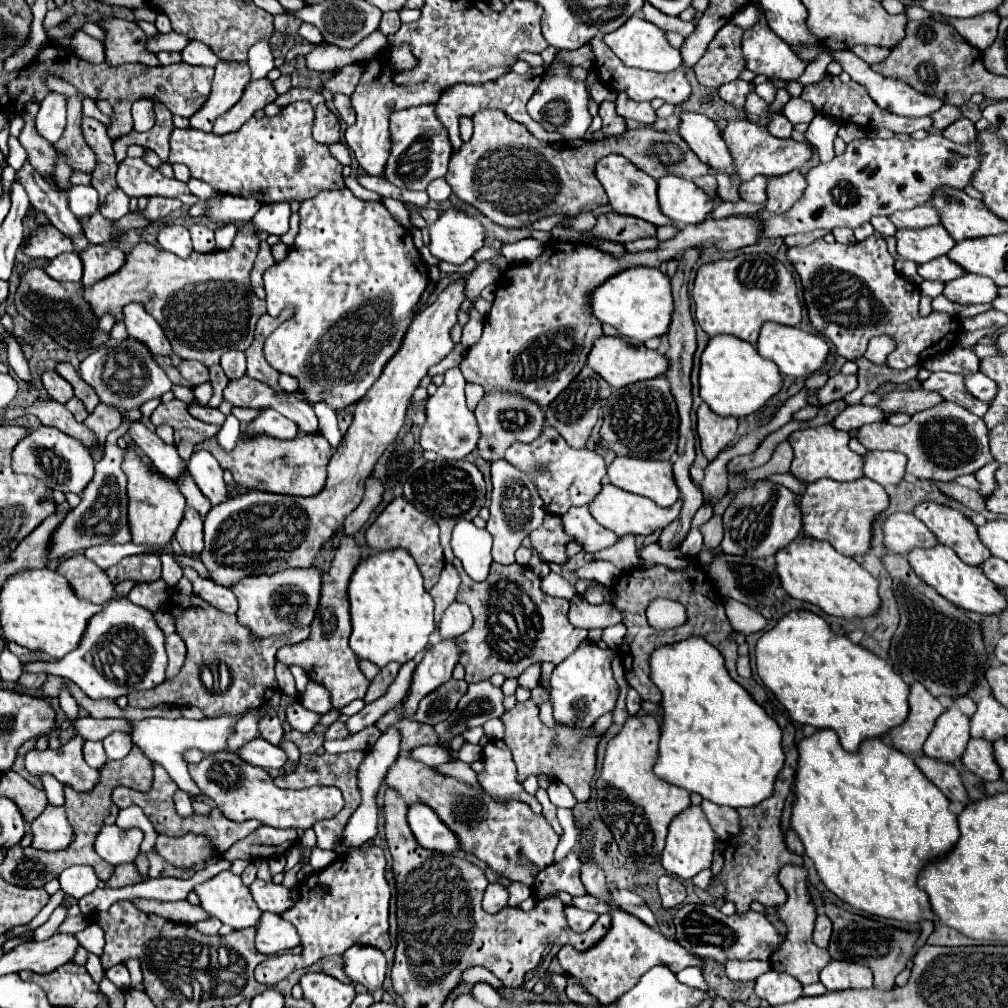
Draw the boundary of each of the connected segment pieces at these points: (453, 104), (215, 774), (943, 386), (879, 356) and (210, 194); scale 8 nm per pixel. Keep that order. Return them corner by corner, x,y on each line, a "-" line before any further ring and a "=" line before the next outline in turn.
547,48
545,54
543,54
543,66
537,66
537,68
531,68
529,72
525,74
513,74
509,72
507,76
499,76
499,80
491,80
487,84
455,84
451,86
443,96
441,100
435,104
437,108
437,116
441,120
441,124
449,130
449,136
451,136
451,144
453,144
453,152
459,152
461,148
461,136
459,136
459,120
463,116
467,118
473,118
475,112
483,110
483,108
495,108
495,110
501,110
505,112
509,118
513,118
515,122
521,122
537,140
543,140
543,142
559,142
563,136
559,136
559,132
549,132
545,130
541,124
537,124
535,120
529,120
529,114
525,110
525,104
527,100
533,96
533,92
537,90
539,82
541,82
541,76
545,74
545,70
549,68
549,64
553,62
555,58
555,48
=
229,750
209,754
199,764
189,764
189,774
201,792
211,798
223,816
233,822
245,822
253,818
273,828
307,830
313,828
313,824
319,820
333,818
343,808
343,796
339,788
313,786
305,790
279,790
267,770
243,762
237,752
=
935,372
929,376
929,380
925,380
923,390
927,392
939,392
943,396
943,400
947,402
955,402
959,406
963,406
965,410
973,412
975,416
985,416
987,412
987,404
975,400
971,394
965,392
963,388
963,376
961,374
951,374
951,372
=
877,336
877,338
873,338
871,342
869,342
869,348
867,348
867,352
865,352
865,358
869,360
869,362
873,362
873,364
883,364
885,360
887,360
887,356
893,352
893,346
895,342
891,340
891,338
887,338
887,336
=
191,178
191,180
187,182
187,186
191,188
191,192
193,192
199,200
209,200
209,198
215,198
215,196
223,198
223,196
225,196
223,192
217,192
215,188
211,188
207,182
201,182
201,180
195,180
195,178

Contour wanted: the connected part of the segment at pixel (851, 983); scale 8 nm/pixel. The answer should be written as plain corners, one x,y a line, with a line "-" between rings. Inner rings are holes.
833,960
821,970
821,982
827,990
849,990
849,988
871,988
873,972
867,966
855,962

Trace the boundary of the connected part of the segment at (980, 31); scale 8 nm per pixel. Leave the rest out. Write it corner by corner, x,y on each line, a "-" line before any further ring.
985,12
975,18
943,18
943,16
933,16
935,20
947,20
971,46
979,48
979,52
985,52
997,36
997,26
999,26
999,16
997,12

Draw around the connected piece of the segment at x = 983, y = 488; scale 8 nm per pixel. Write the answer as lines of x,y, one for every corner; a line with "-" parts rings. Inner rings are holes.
991,462
991,464
987,464
987,466
979,468
979,472
975,472
975,474
973,474
973,476
977,478
977,482
979,482
977,492
979,492
981,496
991,496
991,492
995,492
995,488
997,488
995,472
997,472
997,468
999,468
999,466
1001,466
999,462

